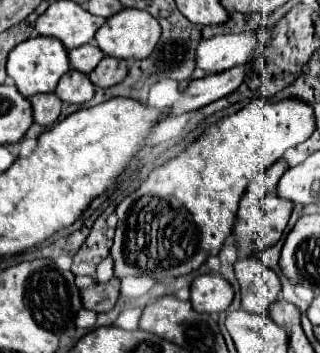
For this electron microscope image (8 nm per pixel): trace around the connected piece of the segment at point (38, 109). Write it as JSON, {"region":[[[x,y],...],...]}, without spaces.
{"region":[[[39,93],[39,95],[33,95],[29,101],[33,105],[35,123],[43,127],[51,127],[57,121],[61,113],[61,101],[59,97],[55,97],[55,93]]]}

